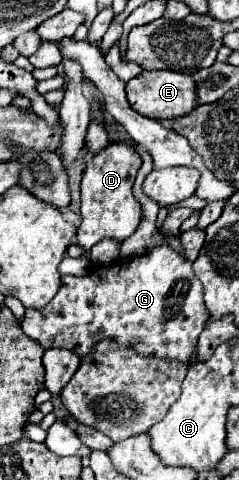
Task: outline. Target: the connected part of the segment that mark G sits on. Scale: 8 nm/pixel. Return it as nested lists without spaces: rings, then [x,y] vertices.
[[[158,244],[150,250],[150,254],[94,268],[100,270],[92,270],[86,276],[64,276],[58,296],[54,296],[54,300],[50,300],[46,308],[26,310],[26,316],[22,320],[22,332],[32,340],[40,342],[44,348],[74,348],[78,356],[90,354],[98,340],[110,336],[116,338],[120,344],[134,348],[136,352],[142,352],[144,356],[176,358],[180,362],[188,362],[192,348],[196,346],[198,336],[210,318],[210,312],[204,304],[202,282],[194,276],[192,262],[180,256],[172,246]]]

